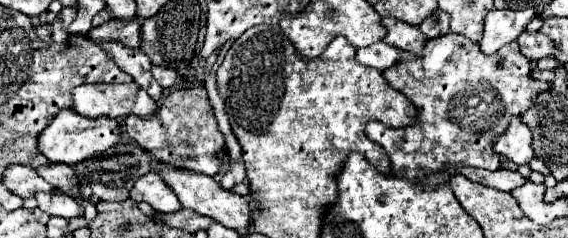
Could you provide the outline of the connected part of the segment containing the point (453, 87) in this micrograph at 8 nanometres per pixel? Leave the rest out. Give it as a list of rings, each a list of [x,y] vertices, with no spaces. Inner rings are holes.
[[[450,31],[438,39],[428,39],[422,57],[402,53],[396,65],[382,71],[386,81],[396,91],[404,93],[418,109],[416,123],[394,129],[382,125],[380,121],[368,121],[366,135],[384,147],[392,165],[392,173],[402,179],[422,177],[426,173],[440,171],[444,165],[466,165],[466,167],[482,167],[496,171],[500,169],[500,155],[492,151],[490,139],[500,135],[512,117],[518,117],[524,111],[528,111],[532,99],[548,89],[544,81],[536,81],[530,77],[528,63],[530,61],[520,53],[516,41],[504,45],[494,55],[484,55],[480,53],[476,43],[472,43],[468,37],[462,37],[460,33]]]

